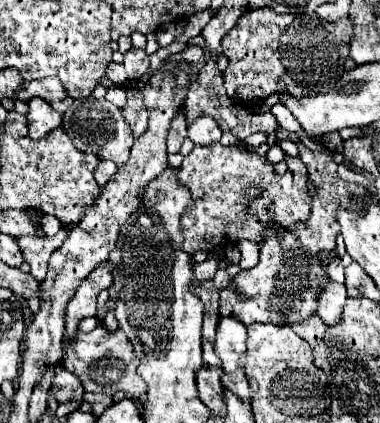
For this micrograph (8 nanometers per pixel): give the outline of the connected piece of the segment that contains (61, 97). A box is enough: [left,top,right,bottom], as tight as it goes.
[16,76,74,112]

